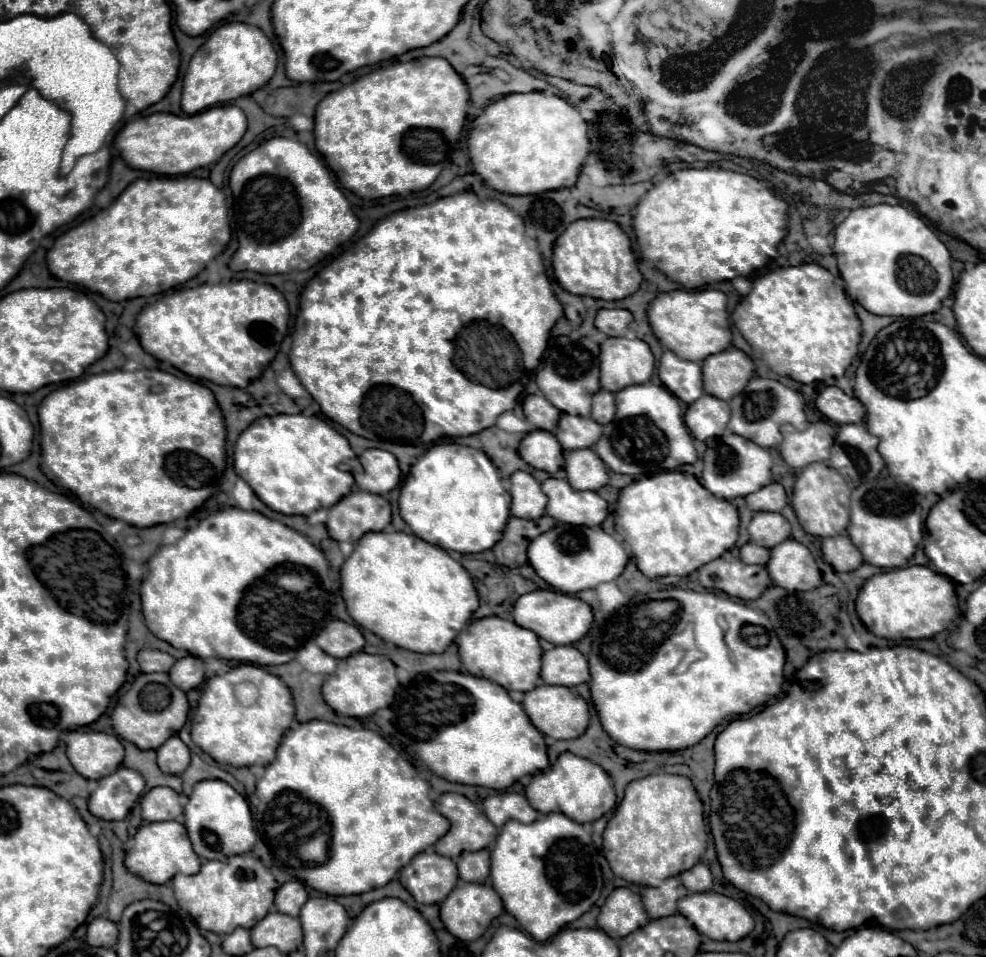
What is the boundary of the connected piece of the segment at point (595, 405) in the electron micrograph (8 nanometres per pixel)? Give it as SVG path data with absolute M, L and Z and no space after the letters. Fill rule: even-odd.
M600 389L592 399L592 419L600 425L606 425L610 419L614 419L614 411L614 395L606 389Z

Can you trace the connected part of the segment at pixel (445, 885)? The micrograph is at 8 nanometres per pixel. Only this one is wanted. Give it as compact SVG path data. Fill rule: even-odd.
M418 853L410 865L400 871L400 883L404 889L410 889L416 903L442 903L456 881L458 871L454 861L438 853Z

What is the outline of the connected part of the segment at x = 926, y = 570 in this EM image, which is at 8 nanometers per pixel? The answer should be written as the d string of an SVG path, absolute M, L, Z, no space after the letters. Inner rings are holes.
M904 567L884 571L870 577L858 593L856 613L870 633L884 639L926 639L944 629L956 619L958 597L954 583L946 575L932 571L930 567Z

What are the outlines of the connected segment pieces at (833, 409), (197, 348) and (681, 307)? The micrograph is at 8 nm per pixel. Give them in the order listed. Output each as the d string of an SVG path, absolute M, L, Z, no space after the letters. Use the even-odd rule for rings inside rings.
M826 387L816 399L816 407L836 425L862 423L866 417L864 405L856 397L846 395L840 387Z
M240 279L216 285L198 285L194 289L178 289L142 307L136 317L136 335L144 351L160 361L168 361L194 379L206 379L228 387L246 387L270 365L288 329L288 303L272 285Z
M676 289L670 293L660 293L650 303L648 321L662 347L674 351L680 359L690 359L694 363L700 363L708 355L728 349L732 341L726 311L726 295L716 289Z

